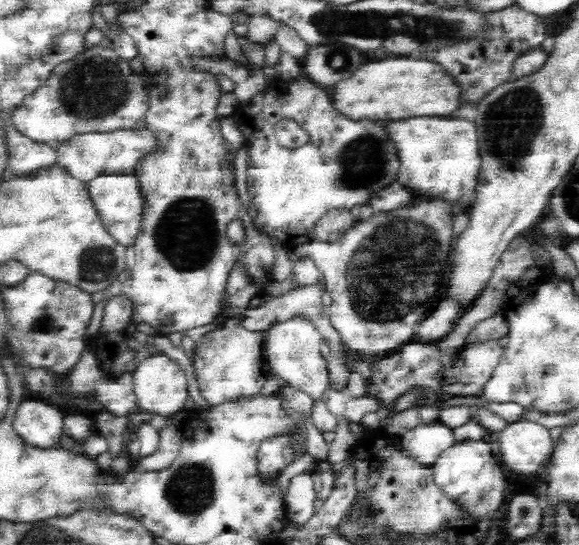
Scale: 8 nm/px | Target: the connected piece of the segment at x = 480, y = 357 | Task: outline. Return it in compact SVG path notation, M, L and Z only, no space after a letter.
M498 340L487 341L487 343L473 343L464 345L461 351L451 355L441 355L436 343L409 343L405 347L399 347L393 355L385 359L373 360L369 364L371 378L367 381L370 393L366 397L375 397L383 400L383 404L398 400L405 391L413 386L425 386L428 389L426 399L413 403L413 407L425 403L435 403L437 393L445 391L452 397L479 397L483 391L483 385L492 376L497 367L504 348Z

